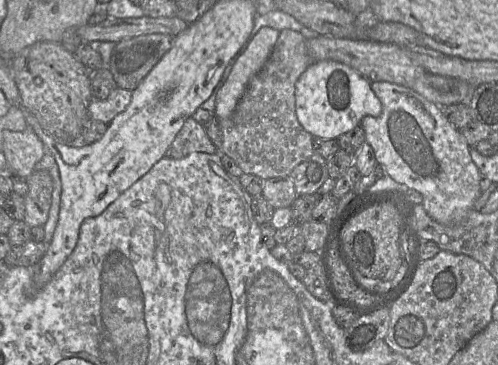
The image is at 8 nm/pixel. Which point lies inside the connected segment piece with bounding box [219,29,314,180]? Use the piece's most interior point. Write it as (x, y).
(263, 136)

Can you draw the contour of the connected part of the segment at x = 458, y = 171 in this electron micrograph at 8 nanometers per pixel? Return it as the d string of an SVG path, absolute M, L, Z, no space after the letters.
M384 81L372 82L370 87L380 100L382 111L378 117L363 117L360 125L365 132L365 141L374 151L377 163L396 182L418 191L423 197L425 211L435 221L444 225L459 223L473 209L474 203L482 194L480 171L471 159L470 147L465 138L444 116L441 107L412 89Z

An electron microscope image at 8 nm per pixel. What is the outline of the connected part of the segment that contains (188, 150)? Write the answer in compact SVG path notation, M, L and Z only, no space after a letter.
M189 117L167 149L165 157L181 159L196 152L214 154L217 153L217 148L207 136L203 126Z

